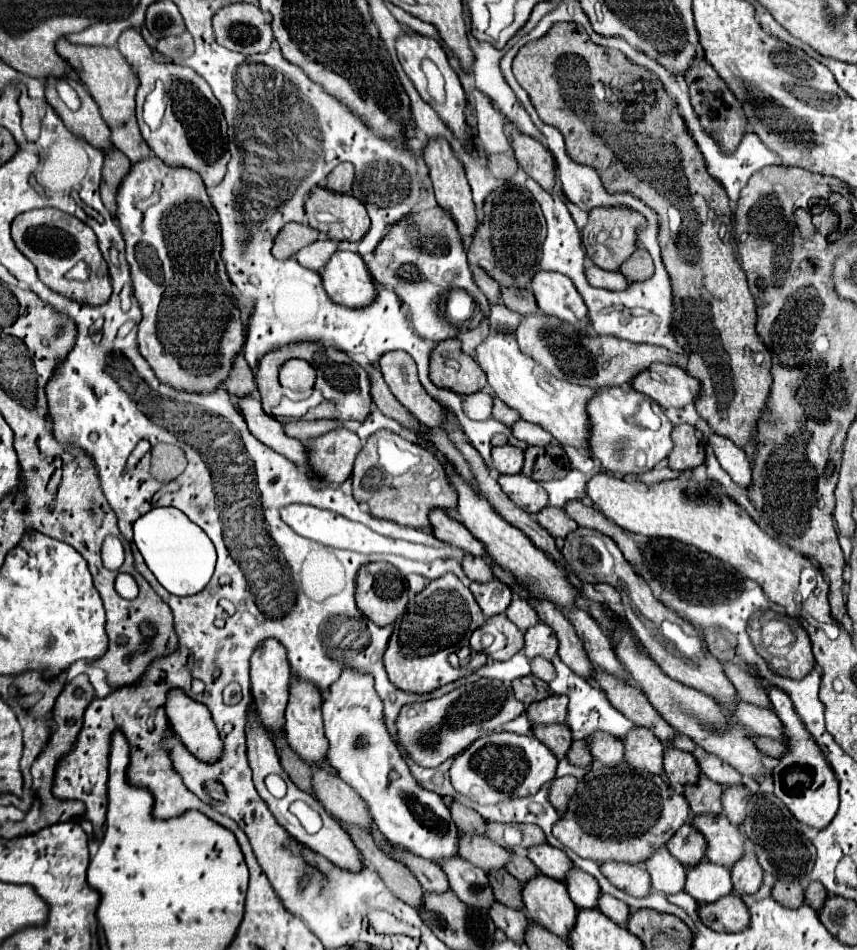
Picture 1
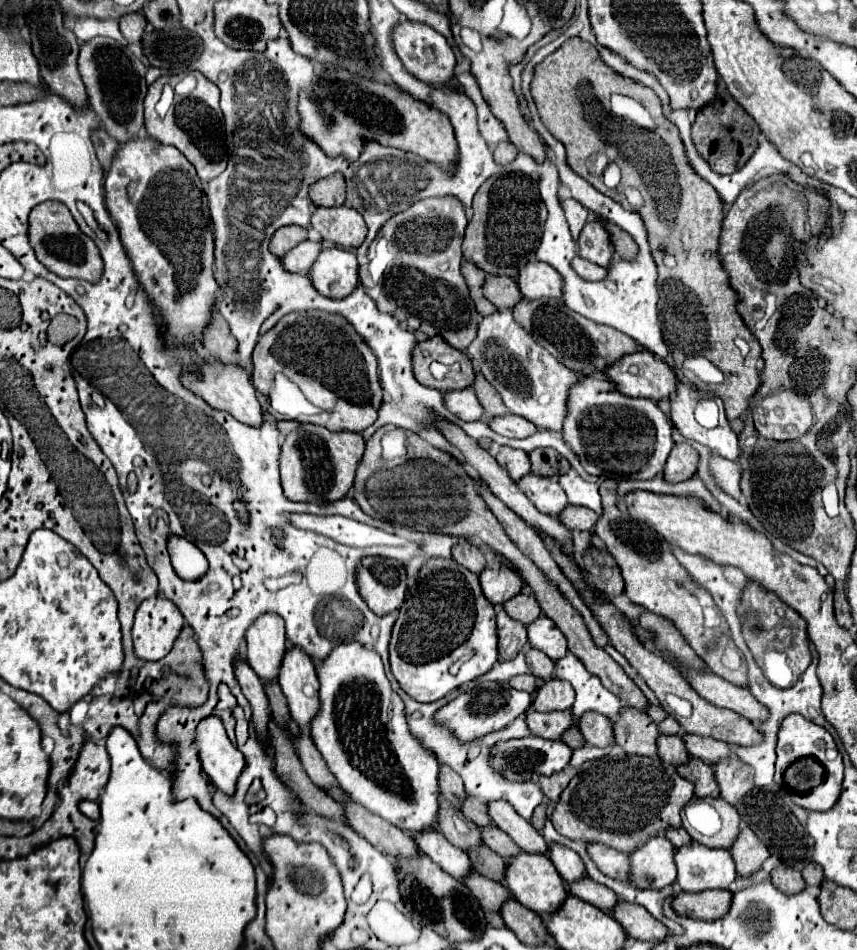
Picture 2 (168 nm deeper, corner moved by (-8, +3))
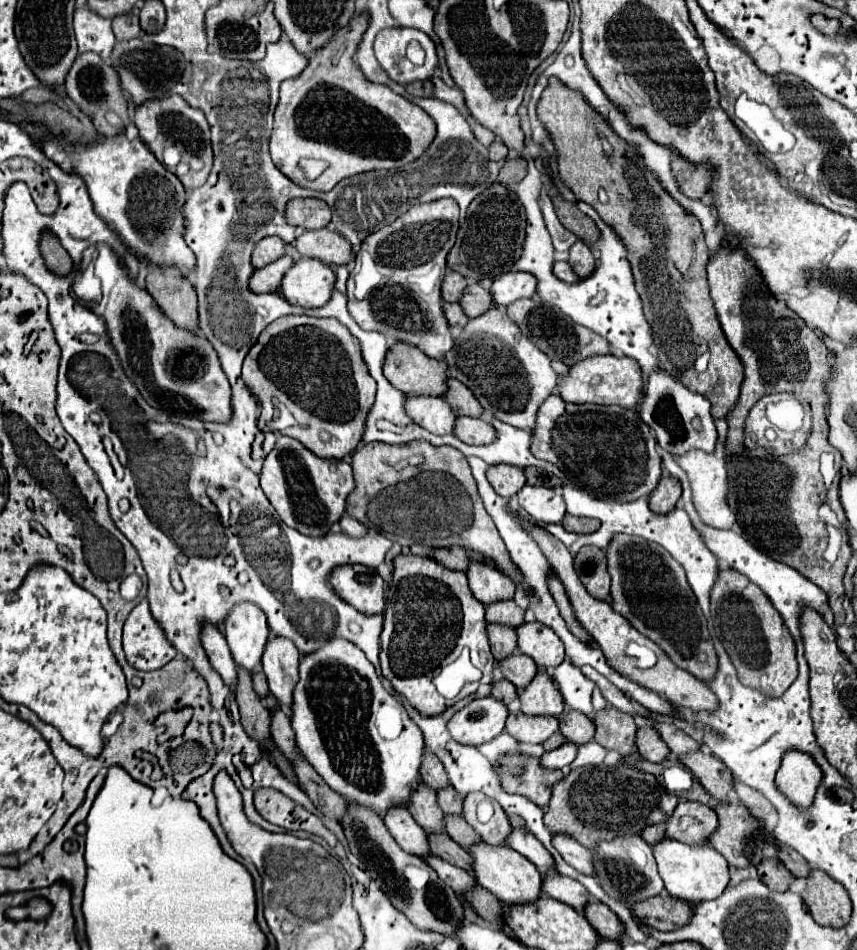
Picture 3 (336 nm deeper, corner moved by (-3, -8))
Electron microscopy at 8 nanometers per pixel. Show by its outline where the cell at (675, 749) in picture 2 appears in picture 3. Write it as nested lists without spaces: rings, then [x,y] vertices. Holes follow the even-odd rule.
[[[639,727],[639,735],[637,735],[637,749],[643,755],[643,759],[651,761],[651,763],[663,763],[671,751],[665,745],[665,741],[661,739],[661,735],[653,729],[653,727]]]

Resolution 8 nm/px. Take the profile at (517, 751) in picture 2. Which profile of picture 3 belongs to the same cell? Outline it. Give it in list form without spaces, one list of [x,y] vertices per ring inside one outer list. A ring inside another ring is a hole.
[[[563,743],[563,747],[553,749],[553,751],[545,751],[539,759],[543,769],[563,769],[567,765],[573,763],[577,755],[577,747],[573,743]]]

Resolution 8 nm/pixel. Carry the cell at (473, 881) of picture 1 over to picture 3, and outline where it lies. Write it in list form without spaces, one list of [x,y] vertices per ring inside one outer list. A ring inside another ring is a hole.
[[[395,811],[395,815],[389,815],[385,819],[385,825],[391,833],[391,837],[401,845],[403,851],[417,855],[417,857],[431,857],[429,849],[429,837],[427,833],[415,823],[409,811]]]

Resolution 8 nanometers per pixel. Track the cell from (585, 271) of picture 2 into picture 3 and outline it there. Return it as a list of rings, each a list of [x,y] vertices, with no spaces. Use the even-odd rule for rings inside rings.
[[[557,261],[555,267],[553,267],[553,273],[555,273],[561,281],[565,281],[565,283],[579,283],[579,281],[581,281],[581,277],[575,275],[575,271],[571,269],[569,263],[561,263],[561,261]]]

